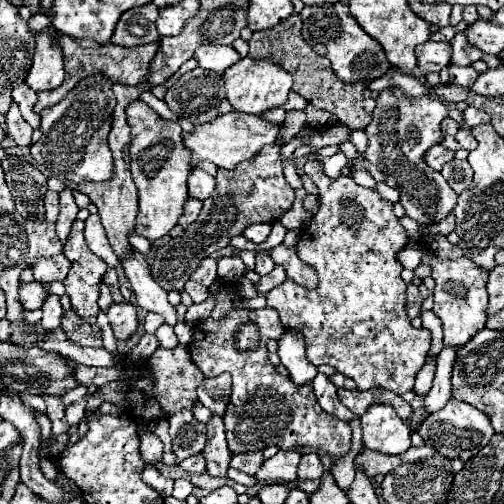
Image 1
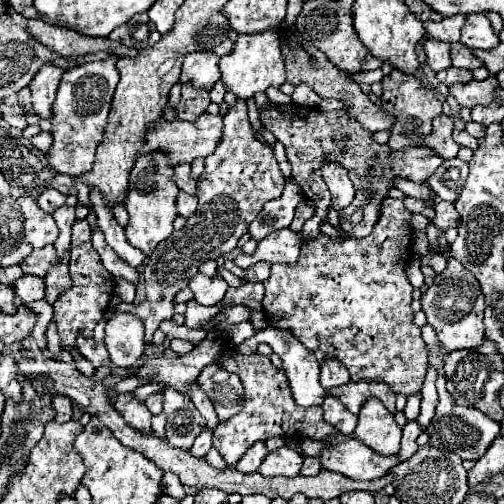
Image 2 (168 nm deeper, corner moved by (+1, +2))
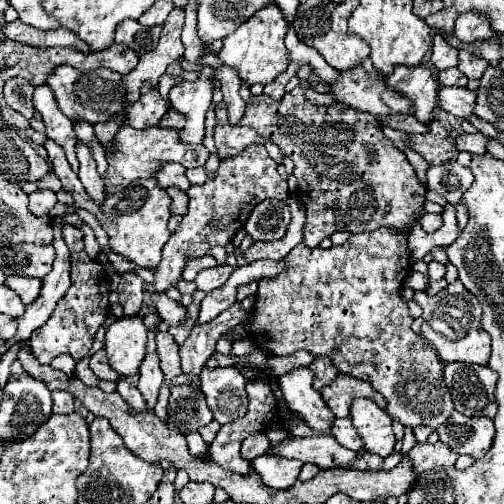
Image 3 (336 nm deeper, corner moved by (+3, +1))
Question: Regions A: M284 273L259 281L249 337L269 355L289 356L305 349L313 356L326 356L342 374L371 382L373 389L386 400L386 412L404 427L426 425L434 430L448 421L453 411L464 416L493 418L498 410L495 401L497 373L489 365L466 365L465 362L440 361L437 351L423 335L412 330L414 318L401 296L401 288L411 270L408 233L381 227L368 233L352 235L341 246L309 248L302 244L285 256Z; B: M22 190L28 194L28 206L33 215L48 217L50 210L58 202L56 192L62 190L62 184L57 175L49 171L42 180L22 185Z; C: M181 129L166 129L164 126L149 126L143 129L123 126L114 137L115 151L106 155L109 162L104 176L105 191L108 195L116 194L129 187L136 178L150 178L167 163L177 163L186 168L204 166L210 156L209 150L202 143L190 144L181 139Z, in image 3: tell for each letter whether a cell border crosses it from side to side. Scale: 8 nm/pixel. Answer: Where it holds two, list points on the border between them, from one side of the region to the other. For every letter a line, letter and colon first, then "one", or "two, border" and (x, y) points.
A: two, border (444, 363), (442, 382), (449, 392), (454, 410)
B: two, border (55, 193), (51, 189), (40, 188), (35, 189), (28, 195)
C: one

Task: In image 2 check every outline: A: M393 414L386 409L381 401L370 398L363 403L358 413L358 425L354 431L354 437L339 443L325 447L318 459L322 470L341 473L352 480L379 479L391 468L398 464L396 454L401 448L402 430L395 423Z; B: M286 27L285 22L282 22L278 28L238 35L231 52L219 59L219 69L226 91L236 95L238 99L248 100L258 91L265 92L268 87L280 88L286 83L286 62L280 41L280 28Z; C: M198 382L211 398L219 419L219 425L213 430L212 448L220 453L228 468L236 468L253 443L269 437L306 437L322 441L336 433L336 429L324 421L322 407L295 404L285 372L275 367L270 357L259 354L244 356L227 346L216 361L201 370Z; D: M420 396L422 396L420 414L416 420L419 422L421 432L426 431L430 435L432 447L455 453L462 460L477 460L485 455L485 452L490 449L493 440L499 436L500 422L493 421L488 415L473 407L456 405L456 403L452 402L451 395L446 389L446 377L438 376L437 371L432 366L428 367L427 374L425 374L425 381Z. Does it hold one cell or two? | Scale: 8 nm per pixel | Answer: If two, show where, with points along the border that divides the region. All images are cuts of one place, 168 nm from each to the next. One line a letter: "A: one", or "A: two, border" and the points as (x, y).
A: two, border (353, 437), (361, 440), (374, 452), (395, 456)
B: one
C: two, border (216, 361), (234, 372), (240, 378), (243, 388), (243, 407), (237, 413), (219, 422)
D: two, border (437, 375), (434, 380), (437, 404), (426, 430)

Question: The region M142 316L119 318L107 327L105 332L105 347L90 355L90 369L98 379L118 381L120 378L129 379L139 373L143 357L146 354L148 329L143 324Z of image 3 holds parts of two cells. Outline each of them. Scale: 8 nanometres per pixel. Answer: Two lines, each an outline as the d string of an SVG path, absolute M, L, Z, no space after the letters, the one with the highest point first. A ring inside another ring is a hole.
M142 316L119 318L107 327L105 352L108 364L120 378L129 379L139 373L146 354L148 329Z
M105 349L95 352L90 355L90 369L94 372L98 379L118 381L120 379L119 374L113 371L113 368L108 364Z

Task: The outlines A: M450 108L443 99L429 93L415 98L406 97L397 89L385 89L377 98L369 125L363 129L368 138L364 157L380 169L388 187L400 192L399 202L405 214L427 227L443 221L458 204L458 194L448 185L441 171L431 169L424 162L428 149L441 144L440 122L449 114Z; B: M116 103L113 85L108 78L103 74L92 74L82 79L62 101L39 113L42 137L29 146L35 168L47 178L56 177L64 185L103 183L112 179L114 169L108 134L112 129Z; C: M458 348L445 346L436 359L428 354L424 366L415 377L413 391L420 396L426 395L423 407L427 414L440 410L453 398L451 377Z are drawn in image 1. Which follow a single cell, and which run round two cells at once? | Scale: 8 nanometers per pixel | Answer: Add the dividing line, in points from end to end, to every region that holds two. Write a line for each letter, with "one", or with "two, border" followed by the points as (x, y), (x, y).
A: one
B: one
C: two, border (436, 359), (433, 380), (426, 395)

